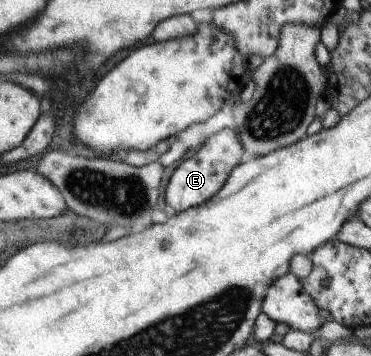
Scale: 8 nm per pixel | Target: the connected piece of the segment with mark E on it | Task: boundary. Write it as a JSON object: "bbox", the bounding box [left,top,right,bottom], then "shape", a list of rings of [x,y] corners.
{"bbox":[166,127,244,212],"shape":[[[231,127],[224,128],[220,132],[212,134],[204,144],[194,152],[192,157],[186,158],[180,162],[180,166],[172,172],[172,176],[166,184],[166,205],[174,212],[182,212],[186,208],[194,208],[202,202],[206,202],[210,196],[214,196],[222,184],[226,182],[226,178],[230,176],[232,168],[240,163],[244,151],[242,144],[236,136],[236,132]]]}

